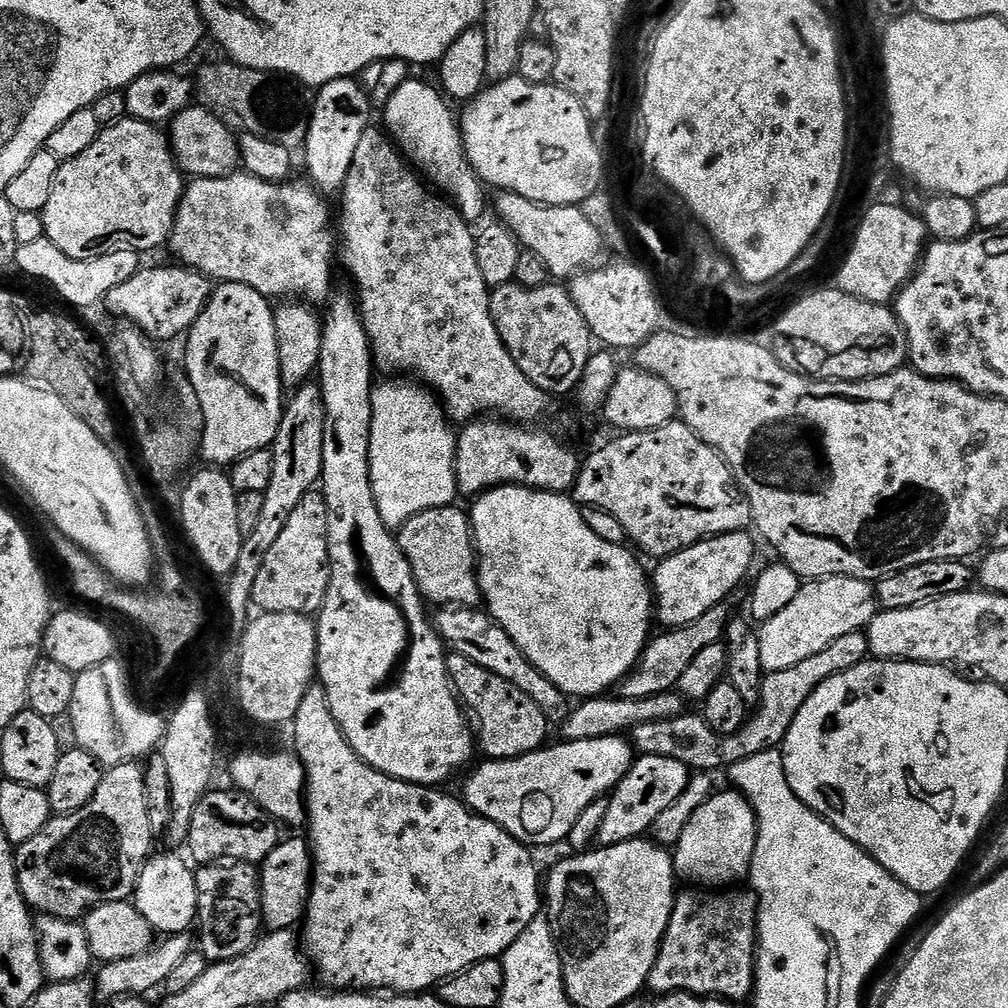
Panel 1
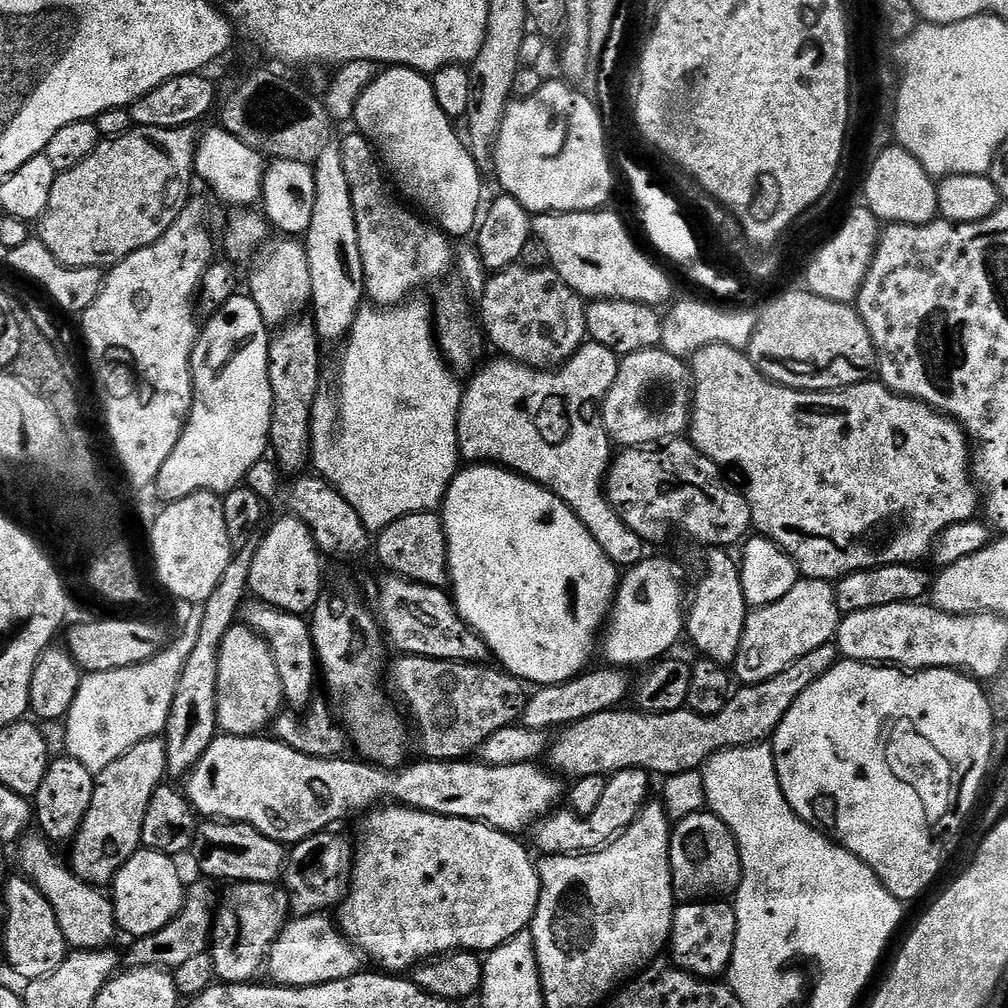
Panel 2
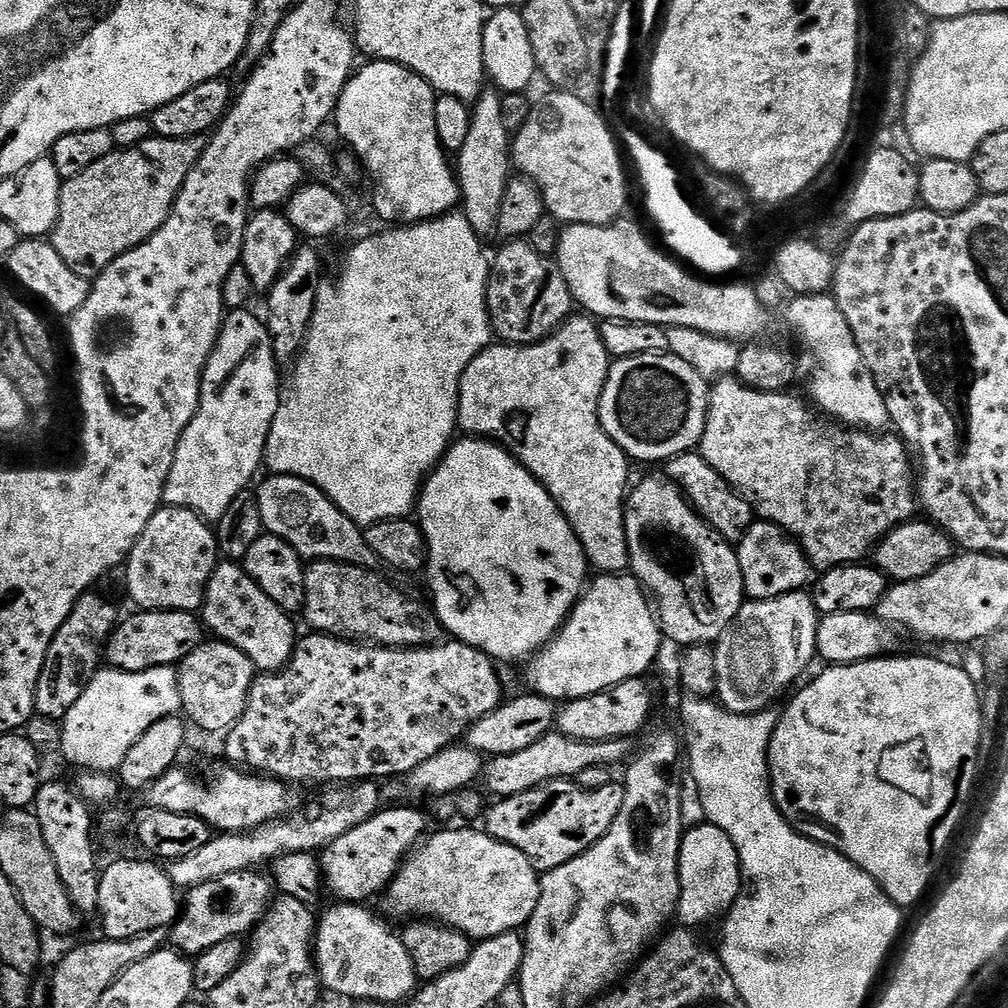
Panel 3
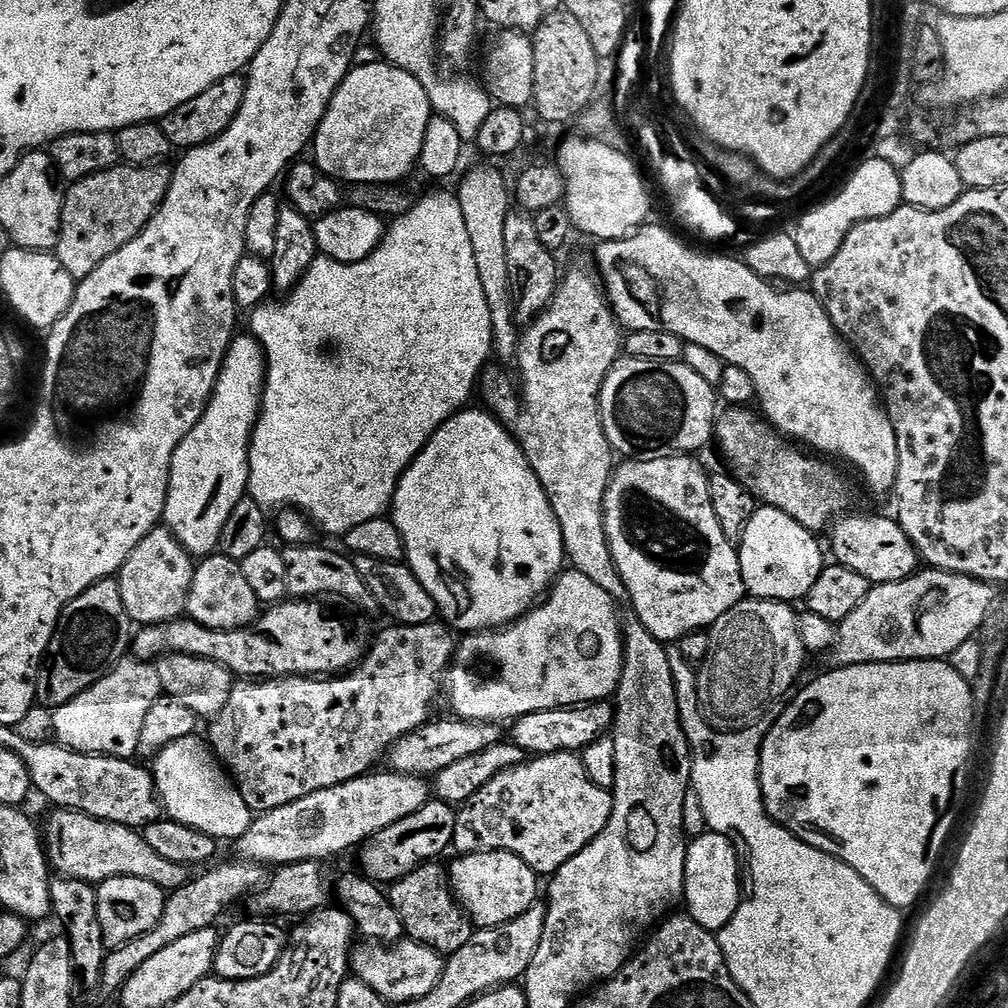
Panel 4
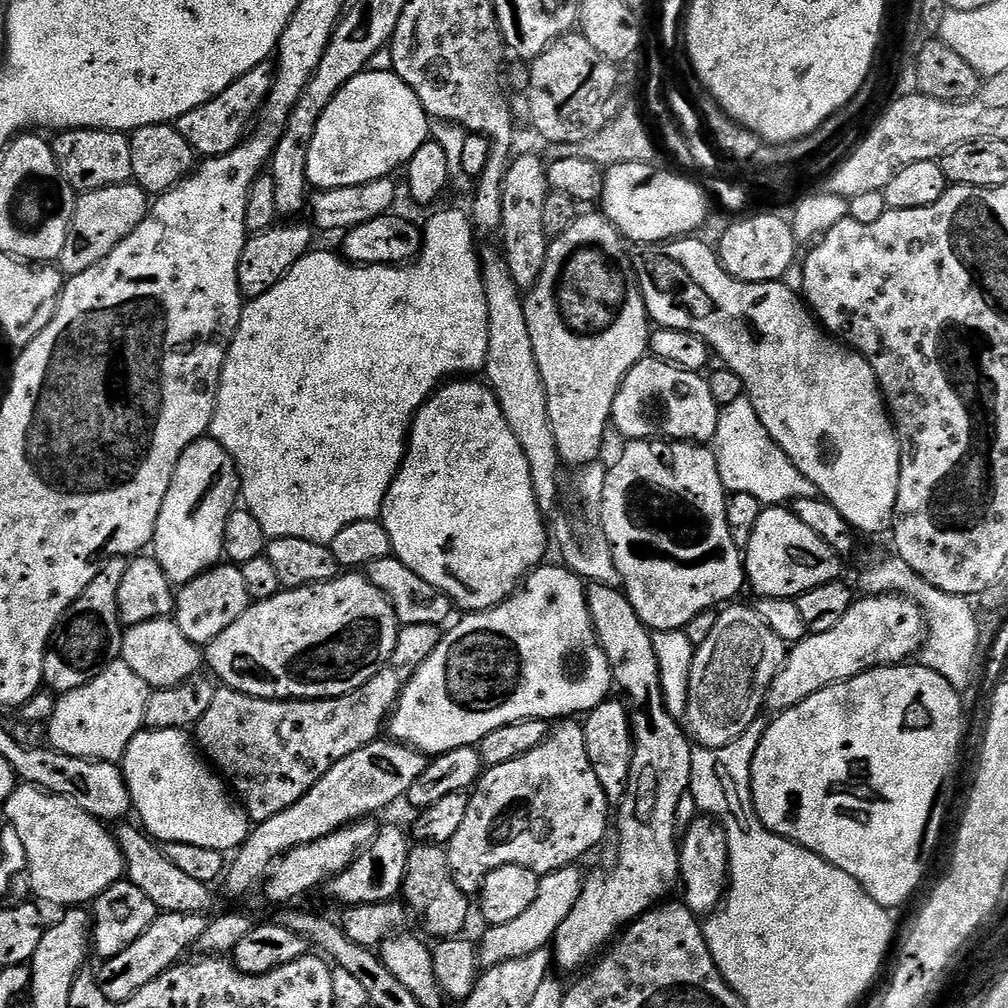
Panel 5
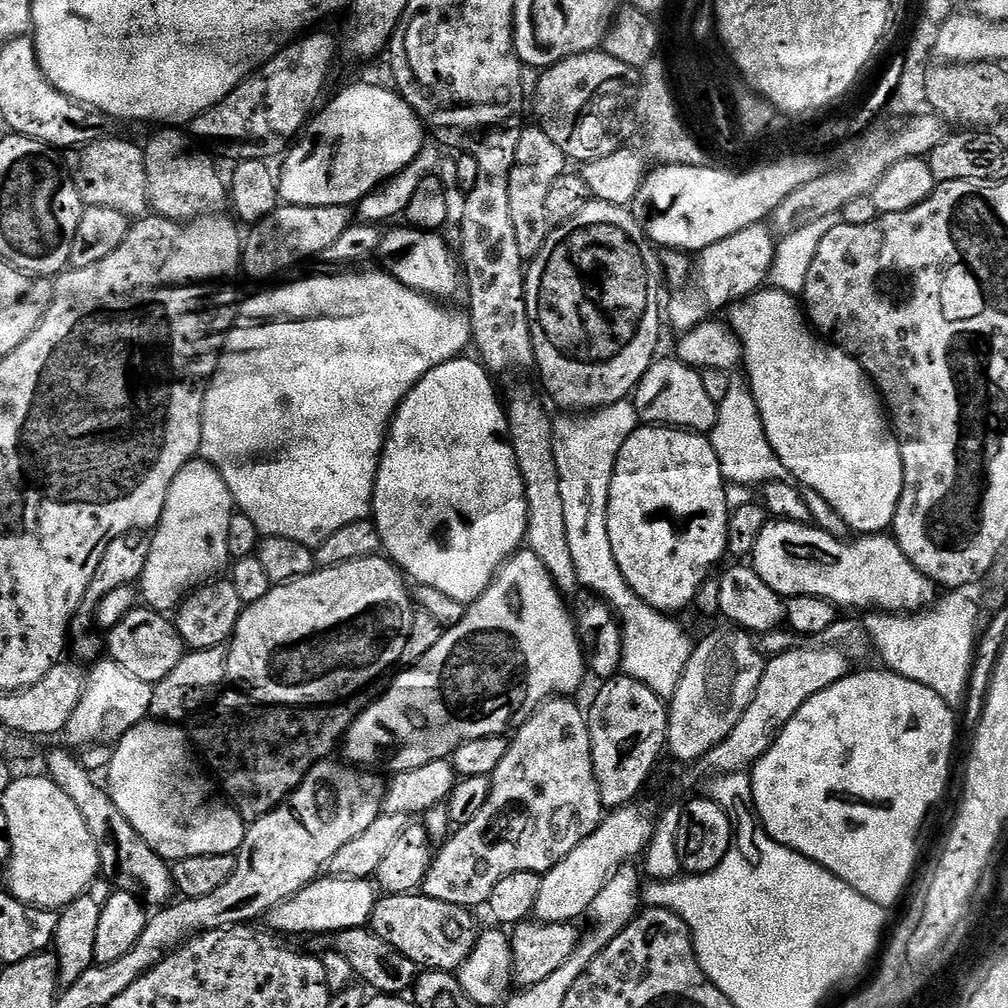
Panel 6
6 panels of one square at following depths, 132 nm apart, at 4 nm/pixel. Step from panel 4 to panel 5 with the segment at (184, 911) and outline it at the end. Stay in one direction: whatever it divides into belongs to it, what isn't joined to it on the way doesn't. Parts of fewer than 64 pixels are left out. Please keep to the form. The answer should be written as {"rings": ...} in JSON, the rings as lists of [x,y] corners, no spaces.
{"rings":[[[365,818],[347,824],[345,828],[339,828],[326,838],[318,838],[314,842],[306,842],[298,848],[292,848],[284,856],[276,861],[270,872],[270,879],[267,881],[268,896],[276,904],[288,904],[307,892],[312,892],[316,887],[327,885],[333,880],[350,862],[360,857],[365,848],[376,841],[380,833],[381,825],[372,818]]]}

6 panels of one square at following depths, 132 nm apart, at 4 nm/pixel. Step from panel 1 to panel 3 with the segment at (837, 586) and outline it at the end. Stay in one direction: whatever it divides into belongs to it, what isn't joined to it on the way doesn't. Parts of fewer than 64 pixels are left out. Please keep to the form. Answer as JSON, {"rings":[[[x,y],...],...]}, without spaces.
{"rings":[[[807,591],[791,592],[769,600],[749,599],[738,610],[730,626],[715,641],[717,660],[717,686],[715,695],[721,708],[739,716],[751,716],[753,712],[763,712],[784,692],[804,671],[808,663],[817,659],[816,639],[820,613]]]}

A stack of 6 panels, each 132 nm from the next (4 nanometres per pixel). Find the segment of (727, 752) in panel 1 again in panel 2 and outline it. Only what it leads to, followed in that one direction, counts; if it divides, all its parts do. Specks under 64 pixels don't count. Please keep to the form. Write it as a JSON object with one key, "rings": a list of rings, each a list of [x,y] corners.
{"rings":[[[835,643],[818,646],[818,650],[810,650],[810,654],[802,654],[798,662],[786,666],[782,674],[774,674],[774,678],[761,684],[737,687],[737,692],[727,697],[721,712],[713,716],[703,716],[687,706],[673,712],[627,712],[627,707],[621,706],[610,712],[594,714],[569,725],[563,734],[557,735],[560,736],[557,740],[555,737],[551,741],[546,753],[547,767],[556,774],[565,772],[573,781],[631,768],[640,768],[649,774],[661,772],[664,778],[695,772],[703,769],[715,752],[767,741],[796,699],[840,659],[840,649]]]}

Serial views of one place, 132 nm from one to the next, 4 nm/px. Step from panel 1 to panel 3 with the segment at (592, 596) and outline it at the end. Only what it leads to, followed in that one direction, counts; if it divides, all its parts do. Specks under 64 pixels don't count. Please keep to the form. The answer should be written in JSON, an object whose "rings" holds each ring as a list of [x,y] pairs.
{"rings":[[[487,438],[460,439],[457,439],[449,447],[448,453],[433,468],[432,475],[425,480],[418,497],[418,513],[420,512],[418,523],[420,529],[424,531],[424,541],[428,543],[426,573],[428,572],[428,580],[432,583],[430,600],[436,609],[436,616],[439,618],[441,626],[449,637],[482,650],[496,662],[524,659],[527,661],[529,658],[535,657],[536,653],[553,640],[557,632],[563,628],[564,622],[571,614],[577,600],[580,599],[590,580],[588,556],[580,544],[580,539],[576,536],[576,531],[570,526],[570,522],[565,518],[560,507],[556,505],[556,501],[552,499],[552,495],[506,449]]]}

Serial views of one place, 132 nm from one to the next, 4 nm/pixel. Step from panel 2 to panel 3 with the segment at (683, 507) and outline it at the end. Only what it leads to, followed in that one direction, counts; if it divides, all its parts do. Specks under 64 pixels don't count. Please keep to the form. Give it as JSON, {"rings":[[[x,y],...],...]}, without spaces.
{"rings":[[[693,450],[676,456],[667,461],[666,468],[668,468],[667,479],[678,485],[681,493],[687,497],[692,507],[729,542],[739,542],[748,533],[748,529],[754,523],[751,503],[720,477],[718,470],[711,468],[699,451]]]}

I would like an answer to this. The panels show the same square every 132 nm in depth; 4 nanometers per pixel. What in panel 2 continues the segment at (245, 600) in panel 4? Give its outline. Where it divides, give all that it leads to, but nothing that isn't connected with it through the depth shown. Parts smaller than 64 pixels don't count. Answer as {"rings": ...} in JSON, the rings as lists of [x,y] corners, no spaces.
{"rings":[[[252,598],[240,609],[239,619],[252,631],[267,640],[278,666],[278,676],[282,678],[282,688],[287,707],[292,710],[304,710],[313,703],[312,695],[318,684],[318,661],[316,647],[312,641],[312,630],[309,621],[302,616],[278,610],[269,604]]]}

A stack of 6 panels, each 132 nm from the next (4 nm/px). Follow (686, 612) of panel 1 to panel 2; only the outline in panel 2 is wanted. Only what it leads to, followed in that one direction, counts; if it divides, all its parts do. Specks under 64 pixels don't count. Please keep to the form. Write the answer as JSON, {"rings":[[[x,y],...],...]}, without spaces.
{"rings":[[[649,555],[620,577],[616,602],[602,636],[602,656],[609,665],[621,670],[633,670],[639,664],[651,665],[668,652],[686,632],[686,592],[684,572],[664,556]]]}

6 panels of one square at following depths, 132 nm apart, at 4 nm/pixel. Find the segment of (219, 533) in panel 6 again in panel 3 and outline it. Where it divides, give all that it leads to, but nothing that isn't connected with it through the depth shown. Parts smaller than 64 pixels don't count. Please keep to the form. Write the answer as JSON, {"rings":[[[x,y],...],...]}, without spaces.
{"rings":[[[232,310],[225,315],[224,324],[220,328],[220,337],[214,346],[214,350],[210,354],[210,358],[204,367],[204,377],[200,383],[200,405],[194,414],[194,418],[190,422],[190,426],[186,426],[186,430],[182,434],[182,438],[176,447],[174,454],[174,462],[170,466],[170,474],[168,481],[164,487],[165,505],[173,508],[189,508],[190,511],[196,512],[203,520],[209,522],[218,522],[222,518],[222,514],[226,514],[226,510],[230,510],[230,502],[234,502],[234,498],[238,498],[238,494],[242,494],[251,484],[252,479],[257,479],[256,471],[262,468],[265,463],[264,451],[268,445],[268,435],[270,434],[270,426],[274,422],[274,414],[278,414],[278,406],[280,405],[280,397],[282,395],[282,380],[280,384],[280,376],[276,373],[278,361],[272,343],[270,342],[270,334],[268,333],[268,325],[263,319],[260,320],[252,313],[252,310]]]}

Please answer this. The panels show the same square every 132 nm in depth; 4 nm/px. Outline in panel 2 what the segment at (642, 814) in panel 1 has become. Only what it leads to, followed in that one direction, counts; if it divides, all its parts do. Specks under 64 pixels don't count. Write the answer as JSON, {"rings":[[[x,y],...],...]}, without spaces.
{"rings":[[[640,768],[622,770],[608,780],[598,808],[589,816],[580,816],[571,810],[565,810],[565,812],[556,810],[545,816],[534,828],[536,844],[541,848],[541,853],[549,856],[563,856],[594,852],[605,847],[620,833],[625,832],[638,818],[645,804],[649,803],[648,780],[650,780],[649,773]]]}

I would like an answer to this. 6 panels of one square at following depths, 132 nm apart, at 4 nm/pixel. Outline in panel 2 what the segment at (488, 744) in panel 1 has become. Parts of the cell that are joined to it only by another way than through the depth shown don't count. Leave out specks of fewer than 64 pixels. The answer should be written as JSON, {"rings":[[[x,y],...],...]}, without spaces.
{"rings":[[[407,654],[401,655],[399,657],[401,660],[397,662],[396,664],[396,692],[398,695],[400,695],[400,700],[402,703],[405,704],[406,707],[409,708],[410,711],[412,711],[411,719],[414,721],[416,719],[416,724],[418,727],[420,727],[420,744],[422,747],[424,747],[423,755],[427,757],[429,760],[462,760],[468,757],[471,757],[473,753],[475,753],[478,749],[481,748],[482,745],[486,742],[488,738],[490,738],[490,734],[494,734],[498,730],[502,730],[503,728],[510,728],[513,727],[521,719],[524,705],[526,703],[526,691],[524,692],[525,685],[521,683],[521,681],[517,680],[515,676],[512,675],[511,672],[505,672],[501,670],[499,667],[493,666],[493,668],[488,668],[489,666],[485,666],[484,664],[458,664],[454,660],[428,660],[425,656],[409,656]]]}

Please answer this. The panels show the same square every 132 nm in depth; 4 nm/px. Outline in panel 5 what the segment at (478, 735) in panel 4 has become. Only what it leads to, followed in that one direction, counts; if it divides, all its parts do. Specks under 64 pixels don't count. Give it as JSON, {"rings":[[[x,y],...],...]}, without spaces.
{"rings":[[[381,738],[354,750],[354,754],[342,758],[307,794],[298,798],[294,806],[282,810],[282,814],[274,814],[274,818],[262,821],[249,831],[226,868],[229,894],[244,896],[252,884],[267,881],[270,869],[290,849],[326,838],[347,824],[375,817],[375,812],[390,807],[395,800],[403,801],[428,762],[425,753],[391,738]]]}

